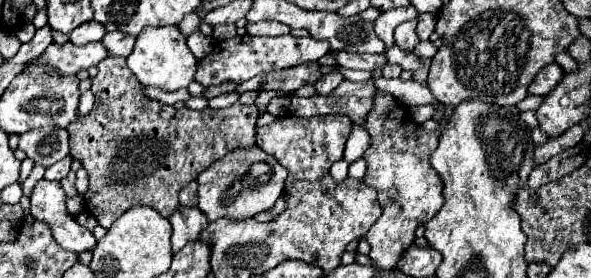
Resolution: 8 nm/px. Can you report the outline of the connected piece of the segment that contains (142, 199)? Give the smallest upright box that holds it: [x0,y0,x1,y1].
[66,56,256,228]

